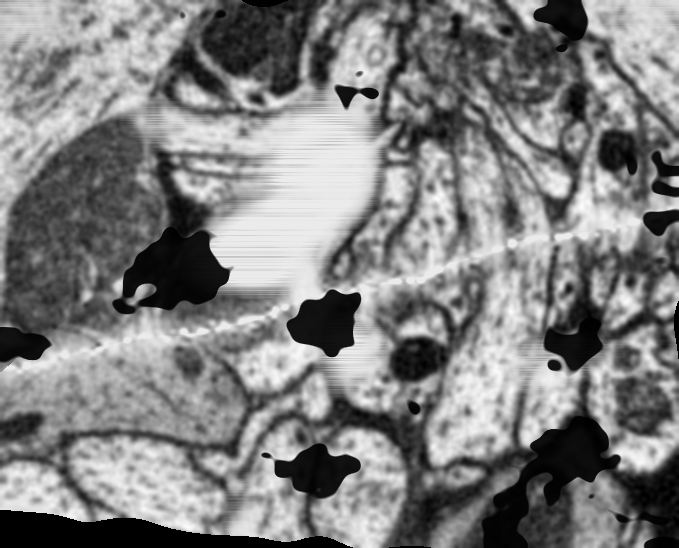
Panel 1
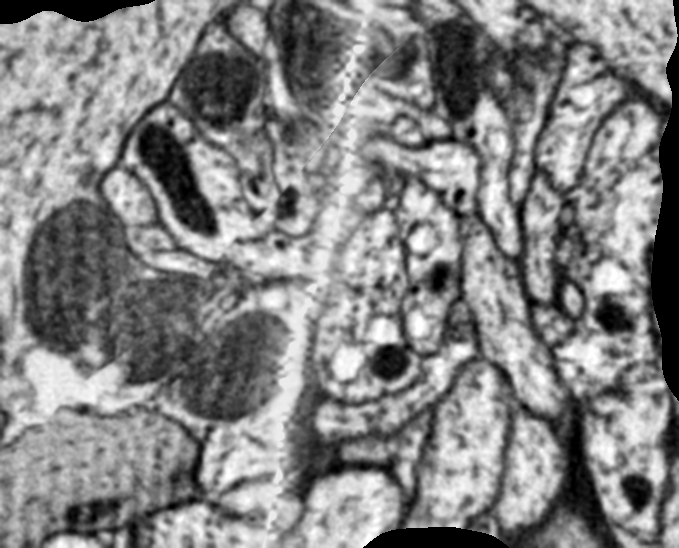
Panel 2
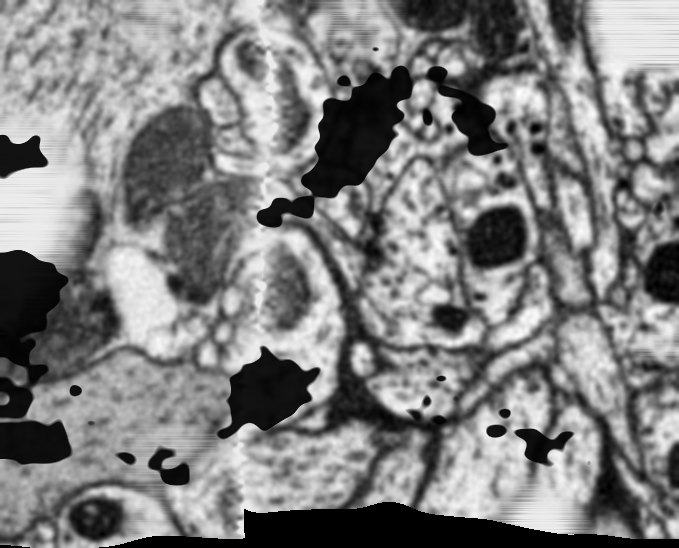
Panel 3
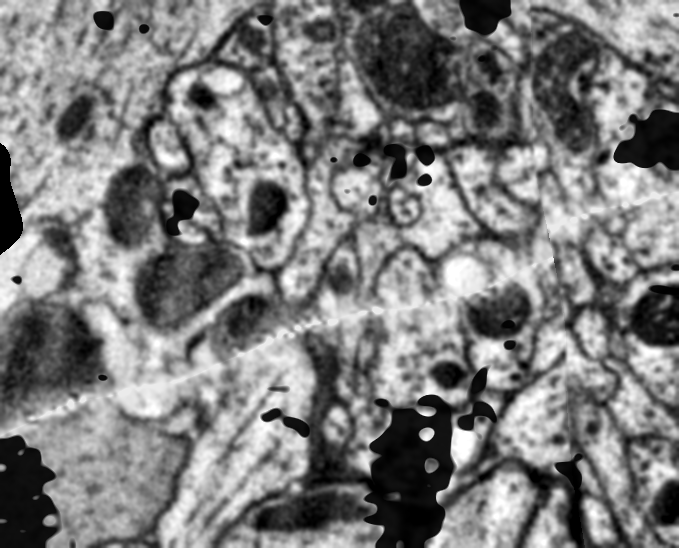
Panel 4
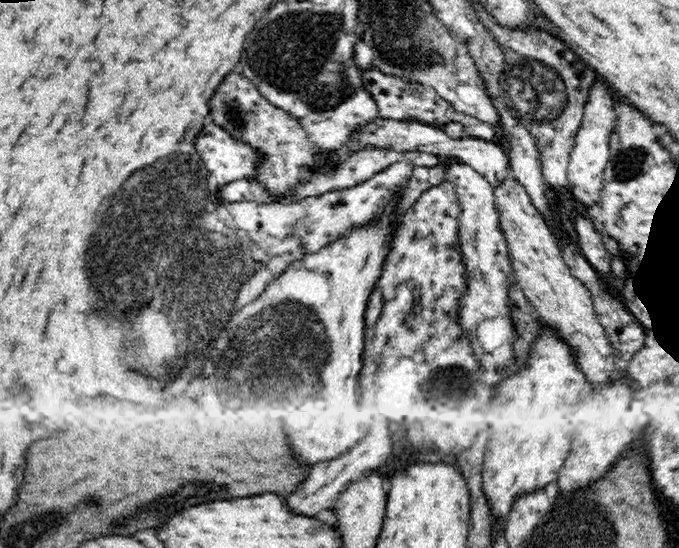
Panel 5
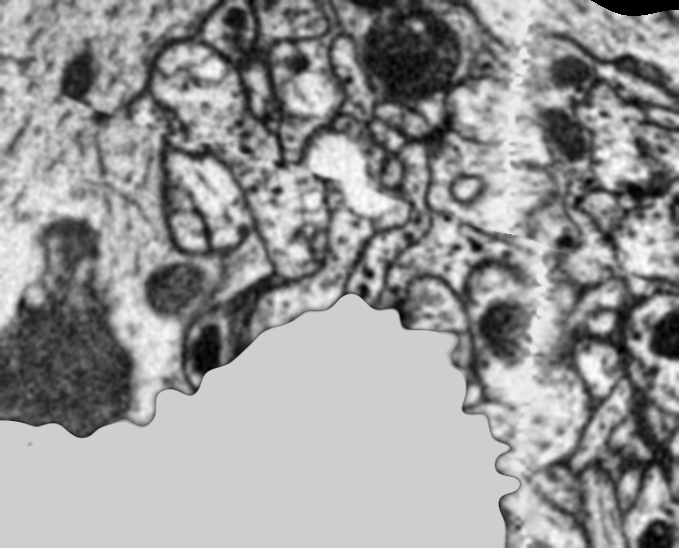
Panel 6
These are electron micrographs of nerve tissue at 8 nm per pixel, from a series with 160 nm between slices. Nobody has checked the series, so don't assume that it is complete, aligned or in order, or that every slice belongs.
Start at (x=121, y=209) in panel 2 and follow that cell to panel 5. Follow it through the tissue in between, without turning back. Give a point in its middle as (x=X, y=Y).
(x=228, y=160)

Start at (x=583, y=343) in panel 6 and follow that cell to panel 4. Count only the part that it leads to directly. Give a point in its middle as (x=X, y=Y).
(x=593, y=329)

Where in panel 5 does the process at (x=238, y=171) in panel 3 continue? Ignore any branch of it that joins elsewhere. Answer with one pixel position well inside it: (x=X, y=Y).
(x=303, y=227)

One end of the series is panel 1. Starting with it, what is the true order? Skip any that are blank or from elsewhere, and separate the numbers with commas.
1, 5, 2, 3, 4, 6

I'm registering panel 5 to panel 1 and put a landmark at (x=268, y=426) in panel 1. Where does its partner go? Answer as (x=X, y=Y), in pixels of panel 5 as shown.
(x=348, y=472)

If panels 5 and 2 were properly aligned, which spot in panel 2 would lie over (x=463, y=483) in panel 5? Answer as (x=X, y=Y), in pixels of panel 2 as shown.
(x=408, y=477)

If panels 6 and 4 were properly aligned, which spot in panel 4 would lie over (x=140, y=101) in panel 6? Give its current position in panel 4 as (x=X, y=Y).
(x=145, y=115)

